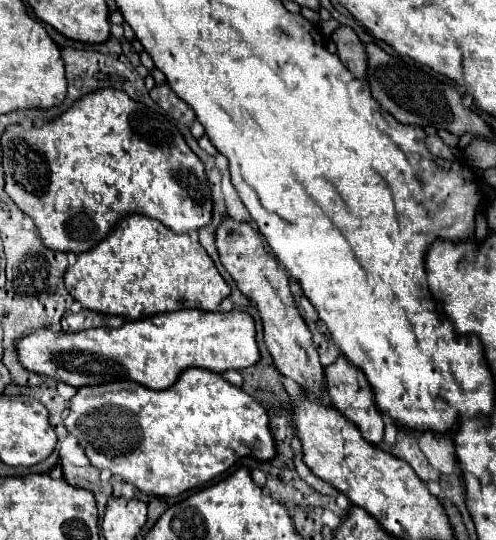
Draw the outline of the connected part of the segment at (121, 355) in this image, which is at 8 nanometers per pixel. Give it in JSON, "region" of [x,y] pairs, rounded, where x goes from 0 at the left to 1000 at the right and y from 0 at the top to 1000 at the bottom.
{"region":[[[361,574],[276,596],[252,596],[244,607],[204,604],[151,619],[111,619],[103,607],[87,607],[42,626],[34,652],[38,670],[54,685],[127,704],[155,719],[268,704],[304,722],[345,719],[361,693],[389,678],[446,693],[454,685],[510,678],[526,663],[514,633],[514,593],[486,574]]]}

